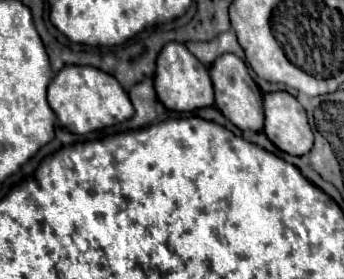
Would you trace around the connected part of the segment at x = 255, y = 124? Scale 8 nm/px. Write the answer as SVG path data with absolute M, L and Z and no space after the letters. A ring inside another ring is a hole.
M222 55L210 67L210 77L214 83L214 93L216 93L216 109L220 109L222 115L242 131L256 131L256 133L262 131L264 127L262 91L250 77L246 63L236 55Z

